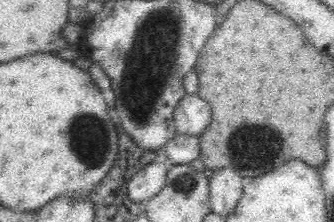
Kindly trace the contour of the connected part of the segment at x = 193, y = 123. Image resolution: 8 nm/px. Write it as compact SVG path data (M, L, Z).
M186 93L174 108L174 121L179 134L198 136L207 128L210 120L209 104L196 94Z

